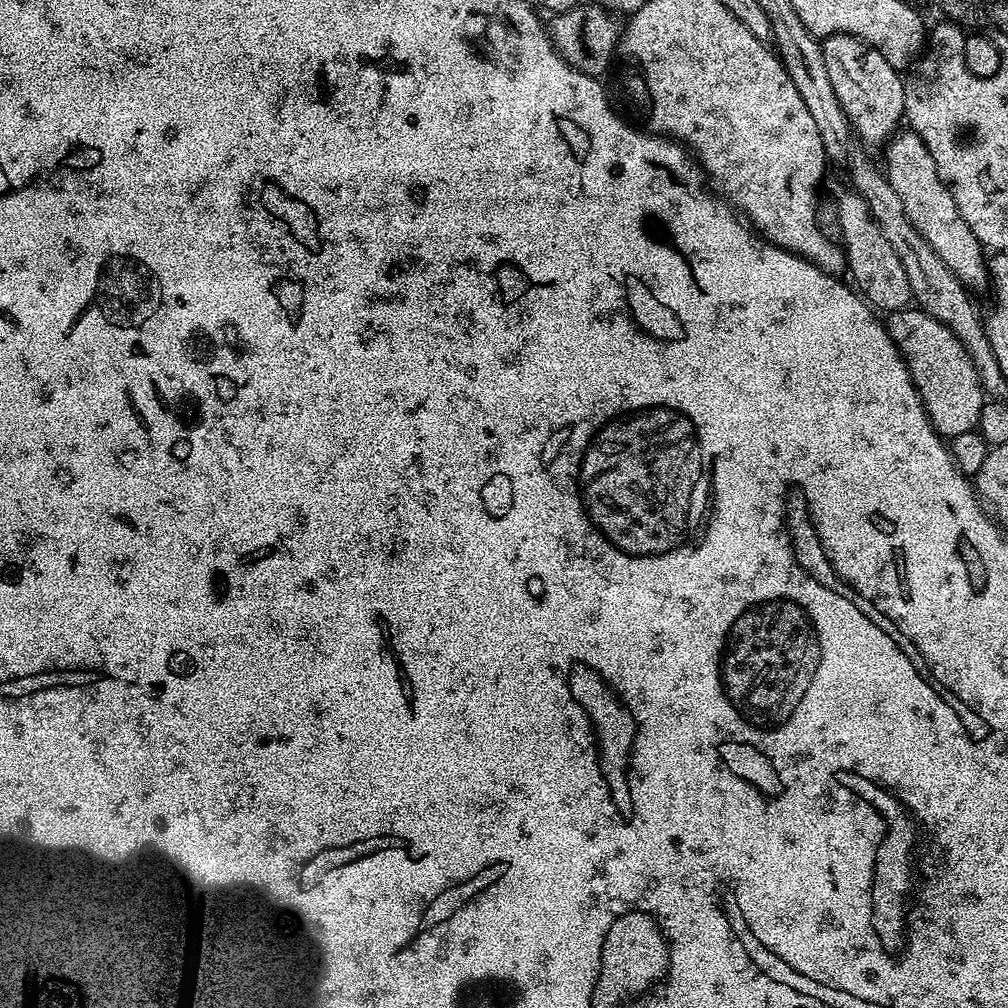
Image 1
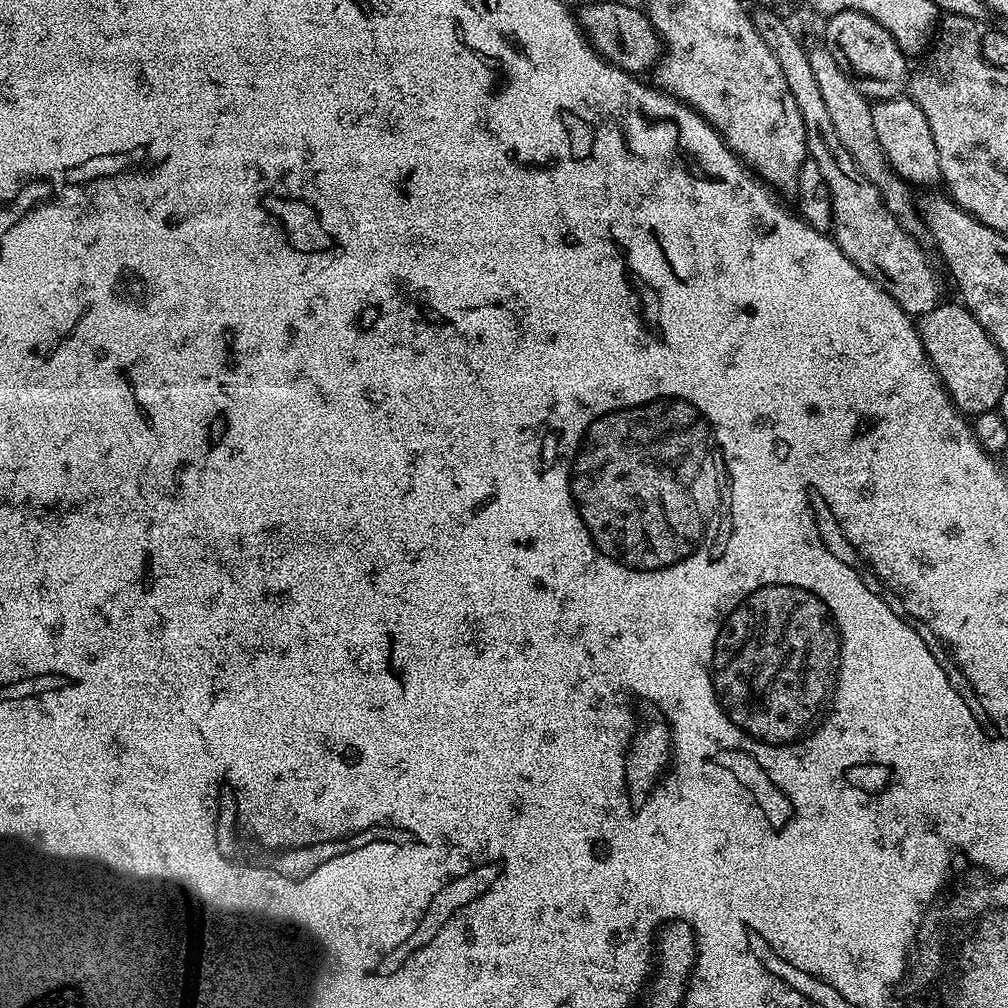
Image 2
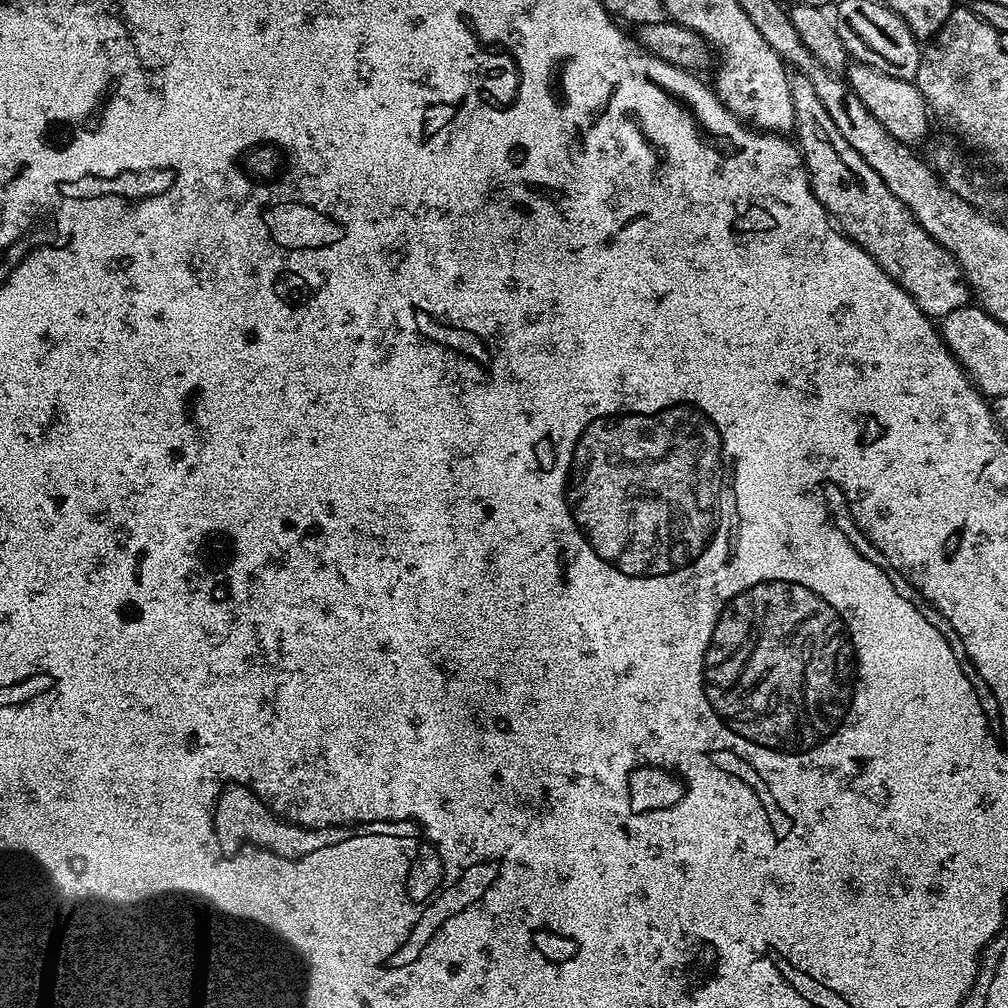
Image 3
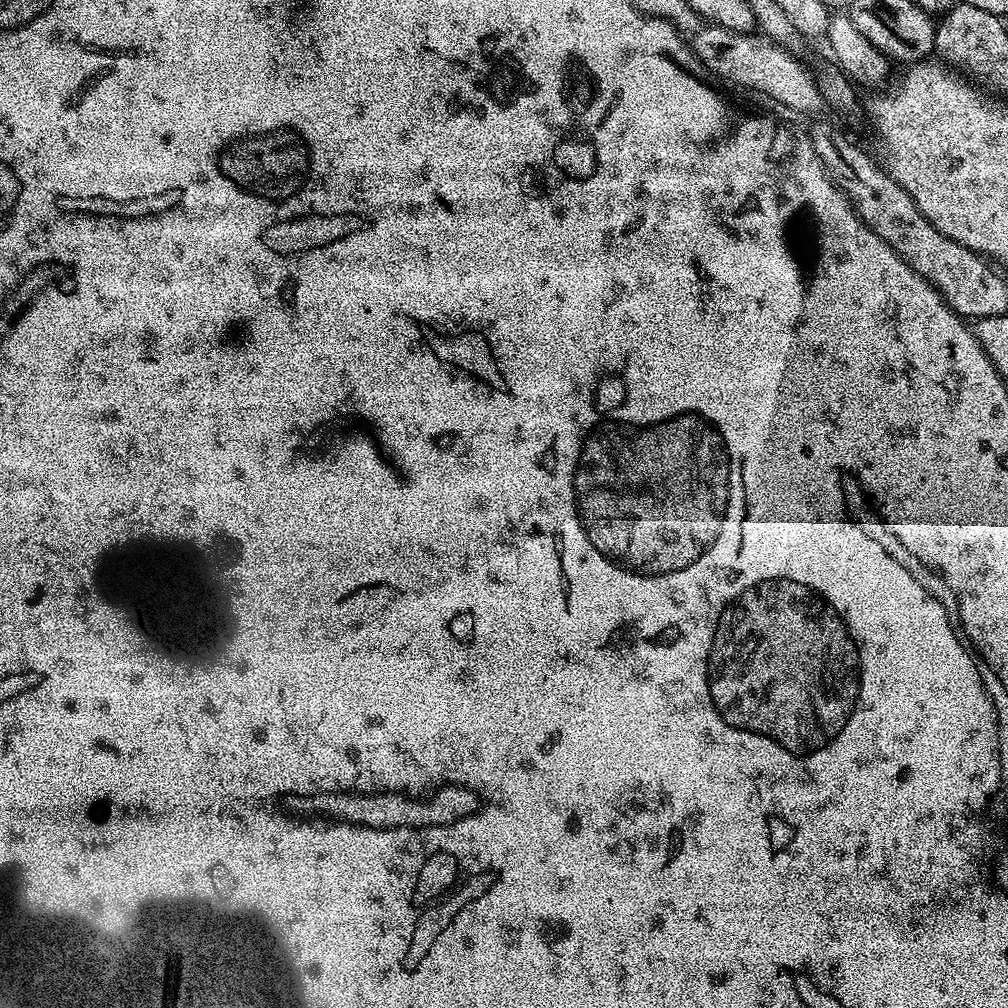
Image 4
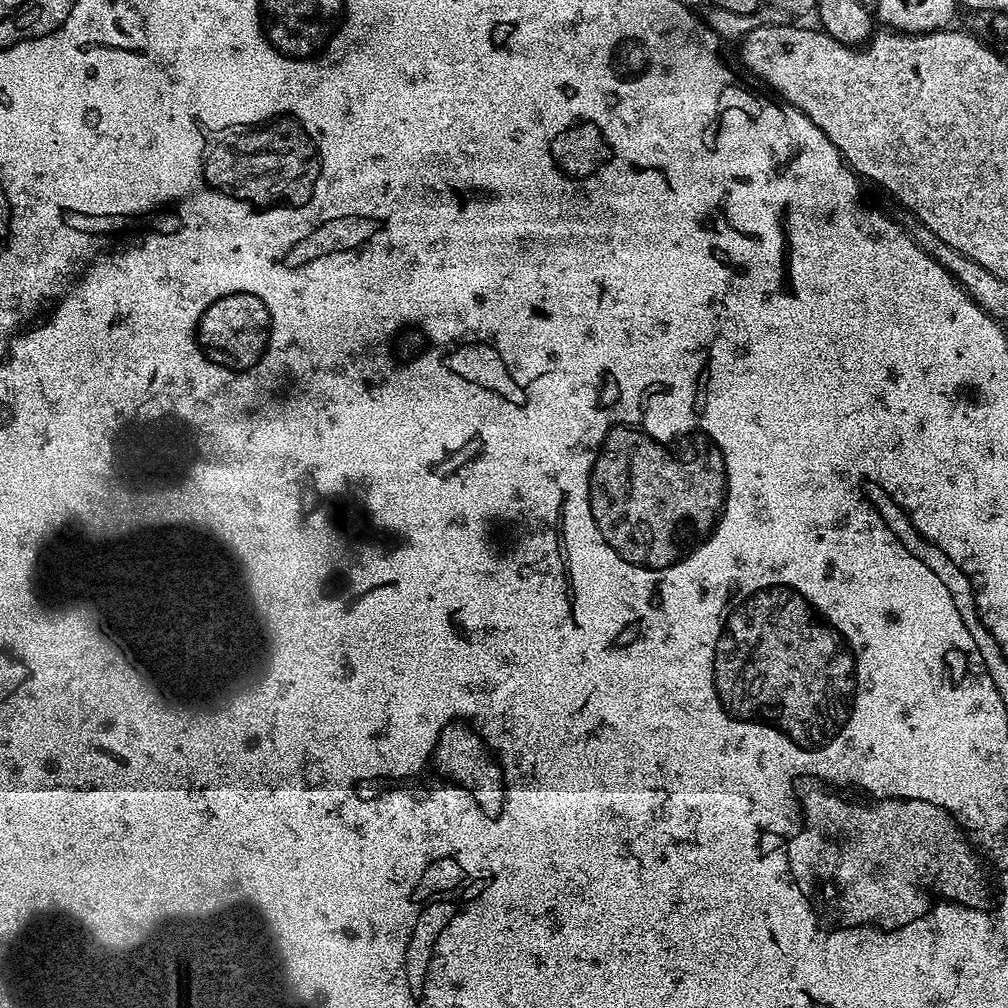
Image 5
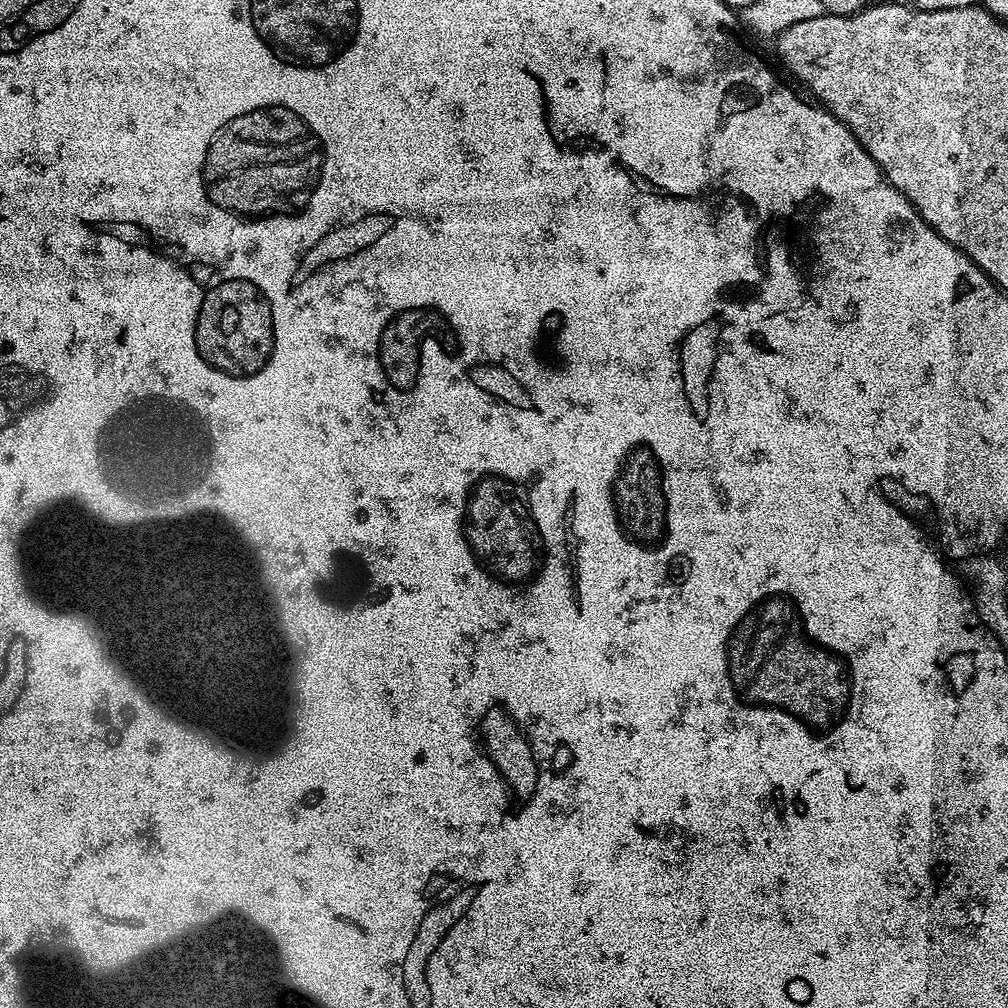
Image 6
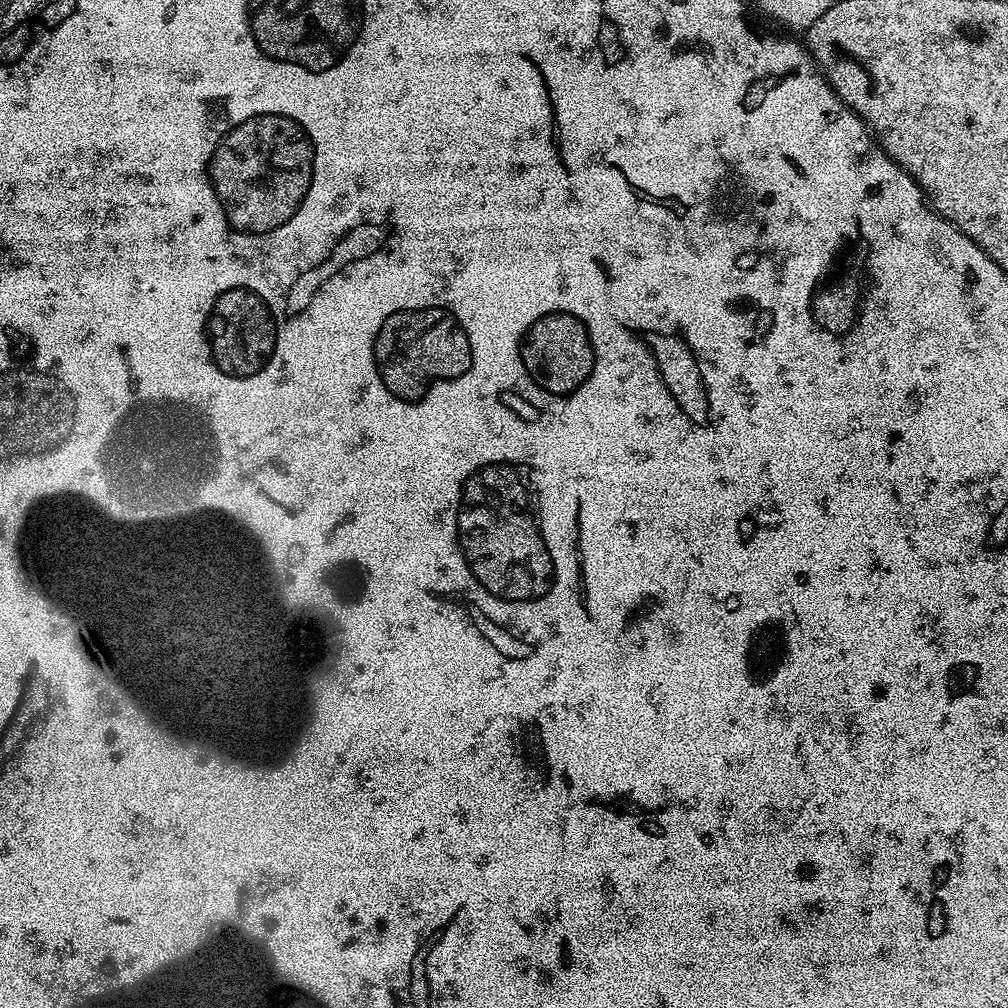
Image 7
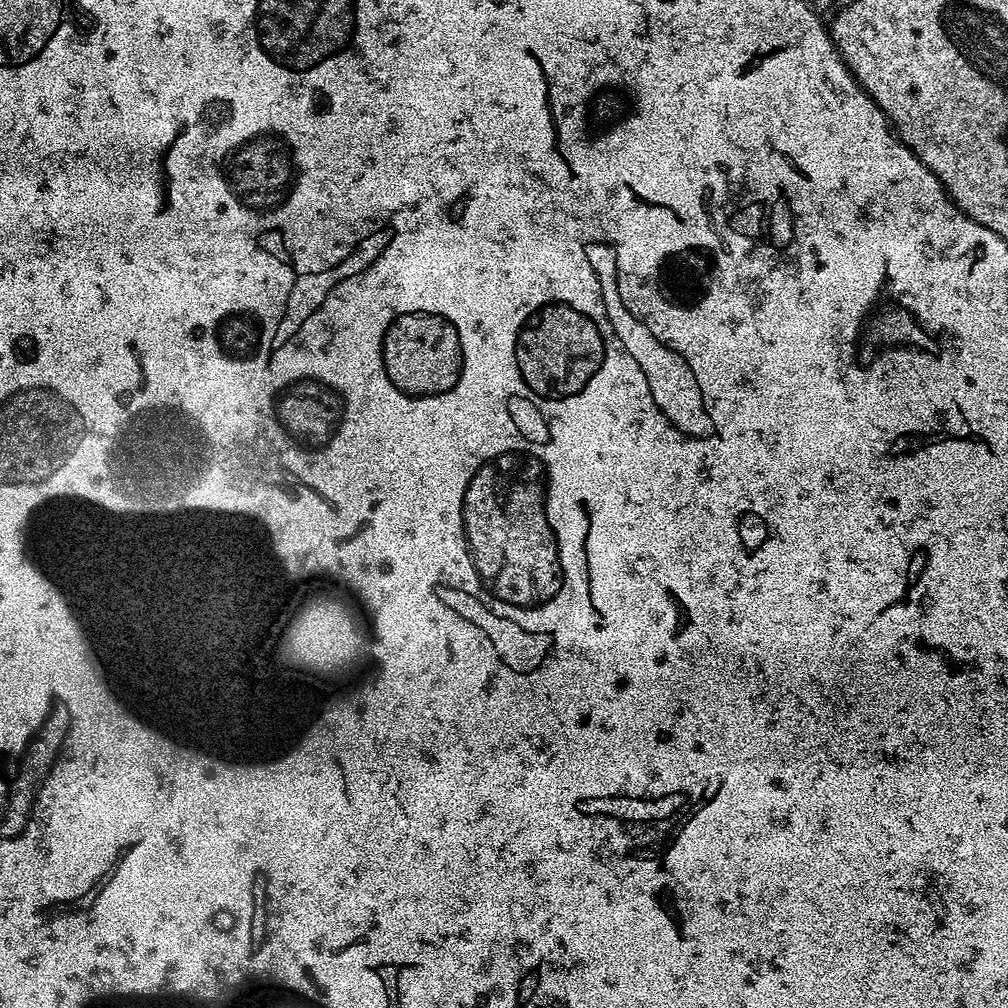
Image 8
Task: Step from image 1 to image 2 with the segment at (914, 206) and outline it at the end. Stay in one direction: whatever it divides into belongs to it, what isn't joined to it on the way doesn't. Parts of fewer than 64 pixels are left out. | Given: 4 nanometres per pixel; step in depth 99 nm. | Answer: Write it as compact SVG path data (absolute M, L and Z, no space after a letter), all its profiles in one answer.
M897 98L895 100L878 100L874 104L874 115L876 118L876 129L878 130L878 142L882 142L884 153L892 168L896 171L901 180L913 182L917 180L920 184L941 183L940 163L938 162L938 146L934 146L930 134L930 122L922 114L922 110L910 98Z

